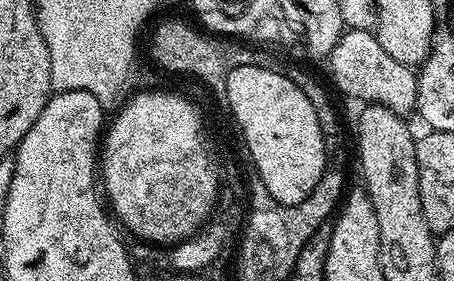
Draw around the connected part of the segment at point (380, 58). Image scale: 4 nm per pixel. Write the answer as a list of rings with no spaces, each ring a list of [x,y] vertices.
[[[354,28],[345,31],[335,50],[331,50],[327,57],[327,64],[333,75],[332,87],[337,87],[343,95],[353,100],[361,100],[365,104],[382,104],[403,117],[408,117],[417,107],[417,72],[408,64],[395,62],[395,58],[391,58],[391,54],[379,46],[372,31]]]

